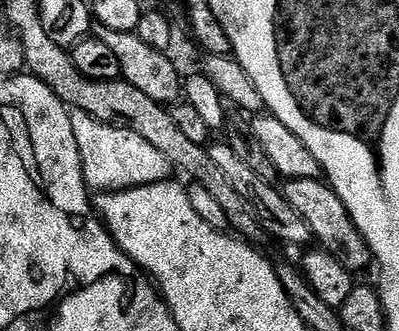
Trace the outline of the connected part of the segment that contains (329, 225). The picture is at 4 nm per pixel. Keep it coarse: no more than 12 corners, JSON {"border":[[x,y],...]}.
{"border":[[289,179],[284,199],[346,270],[372,263],[327,182]]}

